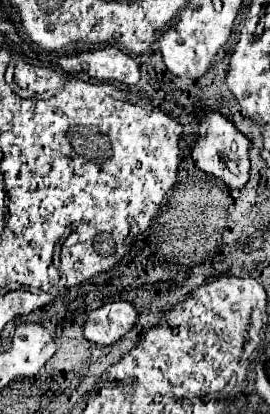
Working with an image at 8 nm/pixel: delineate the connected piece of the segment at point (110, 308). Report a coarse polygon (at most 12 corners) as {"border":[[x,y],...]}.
{"border":[[127,301],[93,309],[83,337],[97,345],[119,341],[137,321]]}

